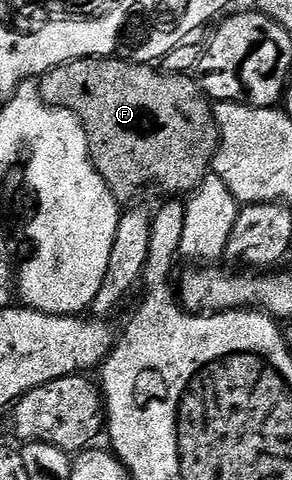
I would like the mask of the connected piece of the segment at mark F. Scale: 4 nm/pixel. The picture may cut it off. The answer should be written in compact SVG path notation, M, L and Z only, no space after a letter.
M89 58L87 60L71 60L57 68L51 68L45 76L39 77L38 87L40 97L46 101L49 108L61 108L70 110L82 122L82 126L88 135L88 153L92 159L93 166L98 170L100 177L106 182L106 186L114 194L116 203L121 206L128 206L143 188L148 188L152 183L156 183L164 192L168 194L180 194L176 192L186 192L192 194L200 184L210 175L214 168L216 158L216 145L220 142L220 132L216 129L216 113L199 83L191 75L166 72L151 64L134 64L131 59L116 60L117 58Z

